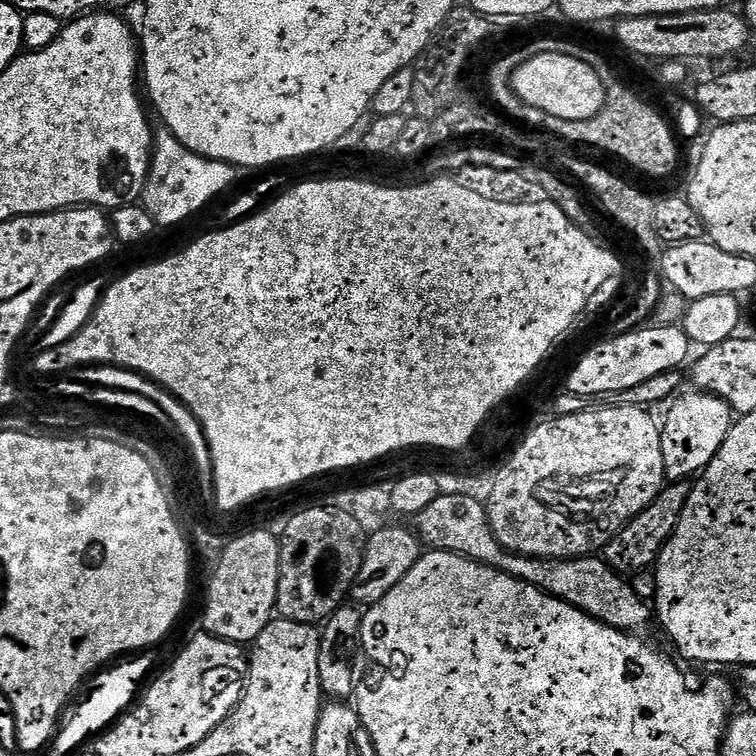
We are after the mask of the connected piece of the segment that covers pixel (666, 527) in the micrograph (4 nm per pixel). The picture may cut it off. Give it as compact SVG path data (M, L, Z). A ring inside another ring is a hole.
M672 482L660 489L655 502L646 506L629 524L613 536L612 541L602 549L604 561L621 574L647 572L655 565L660 551L672 537L672 531L678 526L678 518L688 501L689 485L684 482Z

